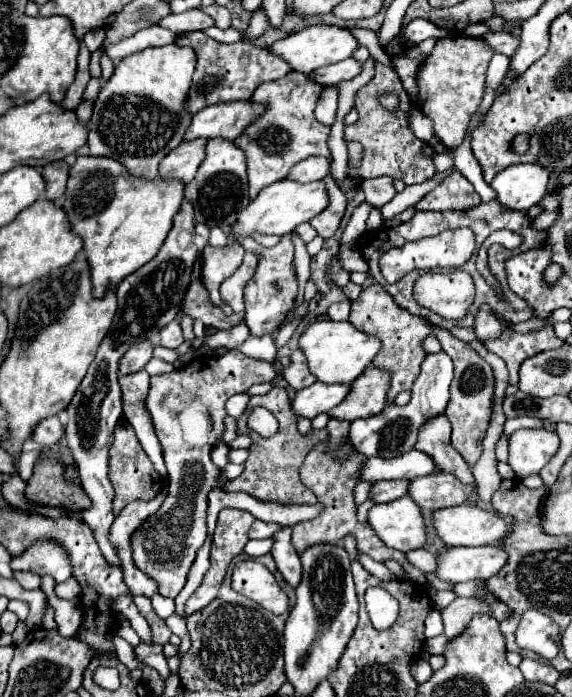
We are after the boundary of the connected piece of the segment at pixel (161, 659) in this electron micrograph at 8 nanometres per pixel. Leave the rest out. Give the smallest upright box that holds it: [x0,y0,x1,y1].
[133,643,169,679]

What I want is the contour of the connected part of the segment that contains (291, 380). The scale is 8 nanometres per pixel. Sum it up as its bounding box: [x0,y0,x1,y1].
[281,351,317,391]

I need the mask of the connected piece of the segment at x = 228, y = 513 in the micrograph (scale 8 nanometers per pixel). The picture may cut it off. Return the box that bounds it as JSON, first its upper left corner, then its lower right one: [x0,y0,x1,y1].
[185,509,255,615]

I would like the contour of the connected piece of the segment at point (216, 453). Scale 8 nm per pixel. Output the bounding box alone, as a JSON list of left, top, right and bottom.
[211,441,229,469]

